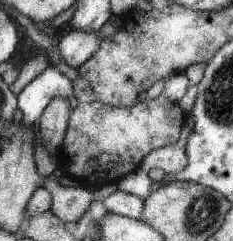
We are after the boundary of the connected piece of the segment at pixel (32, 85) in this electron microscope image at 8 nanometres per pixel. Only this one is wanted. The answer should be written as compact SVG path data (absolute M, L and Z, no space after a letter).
M51 65L46 67L29 84L25 84L16 97L17 108L21 111L21 126L37 124L45 106L53 98L67 98L69 101L73 96L75 92L69 78Z

